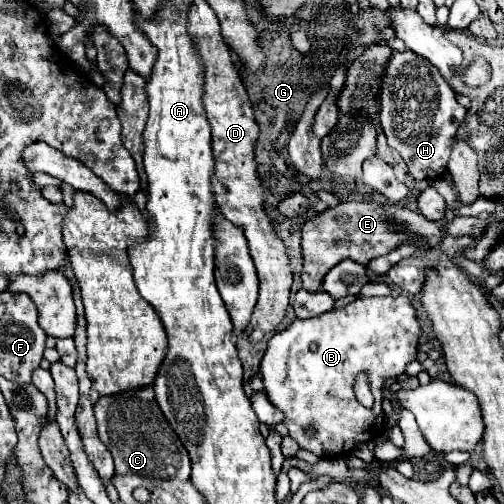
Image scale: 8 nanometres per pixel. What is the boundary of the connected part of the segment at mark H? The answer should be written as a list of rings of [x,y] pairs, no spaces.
[[[412,51],[392,55],[382,83],[380,123],[388,137],[388,145],[402,155],[418,181],[428,177],[436,179],[446,173],[454,135],[464,117],[466,109],[456,101],[456,93],[430,61],[424,61]]]

